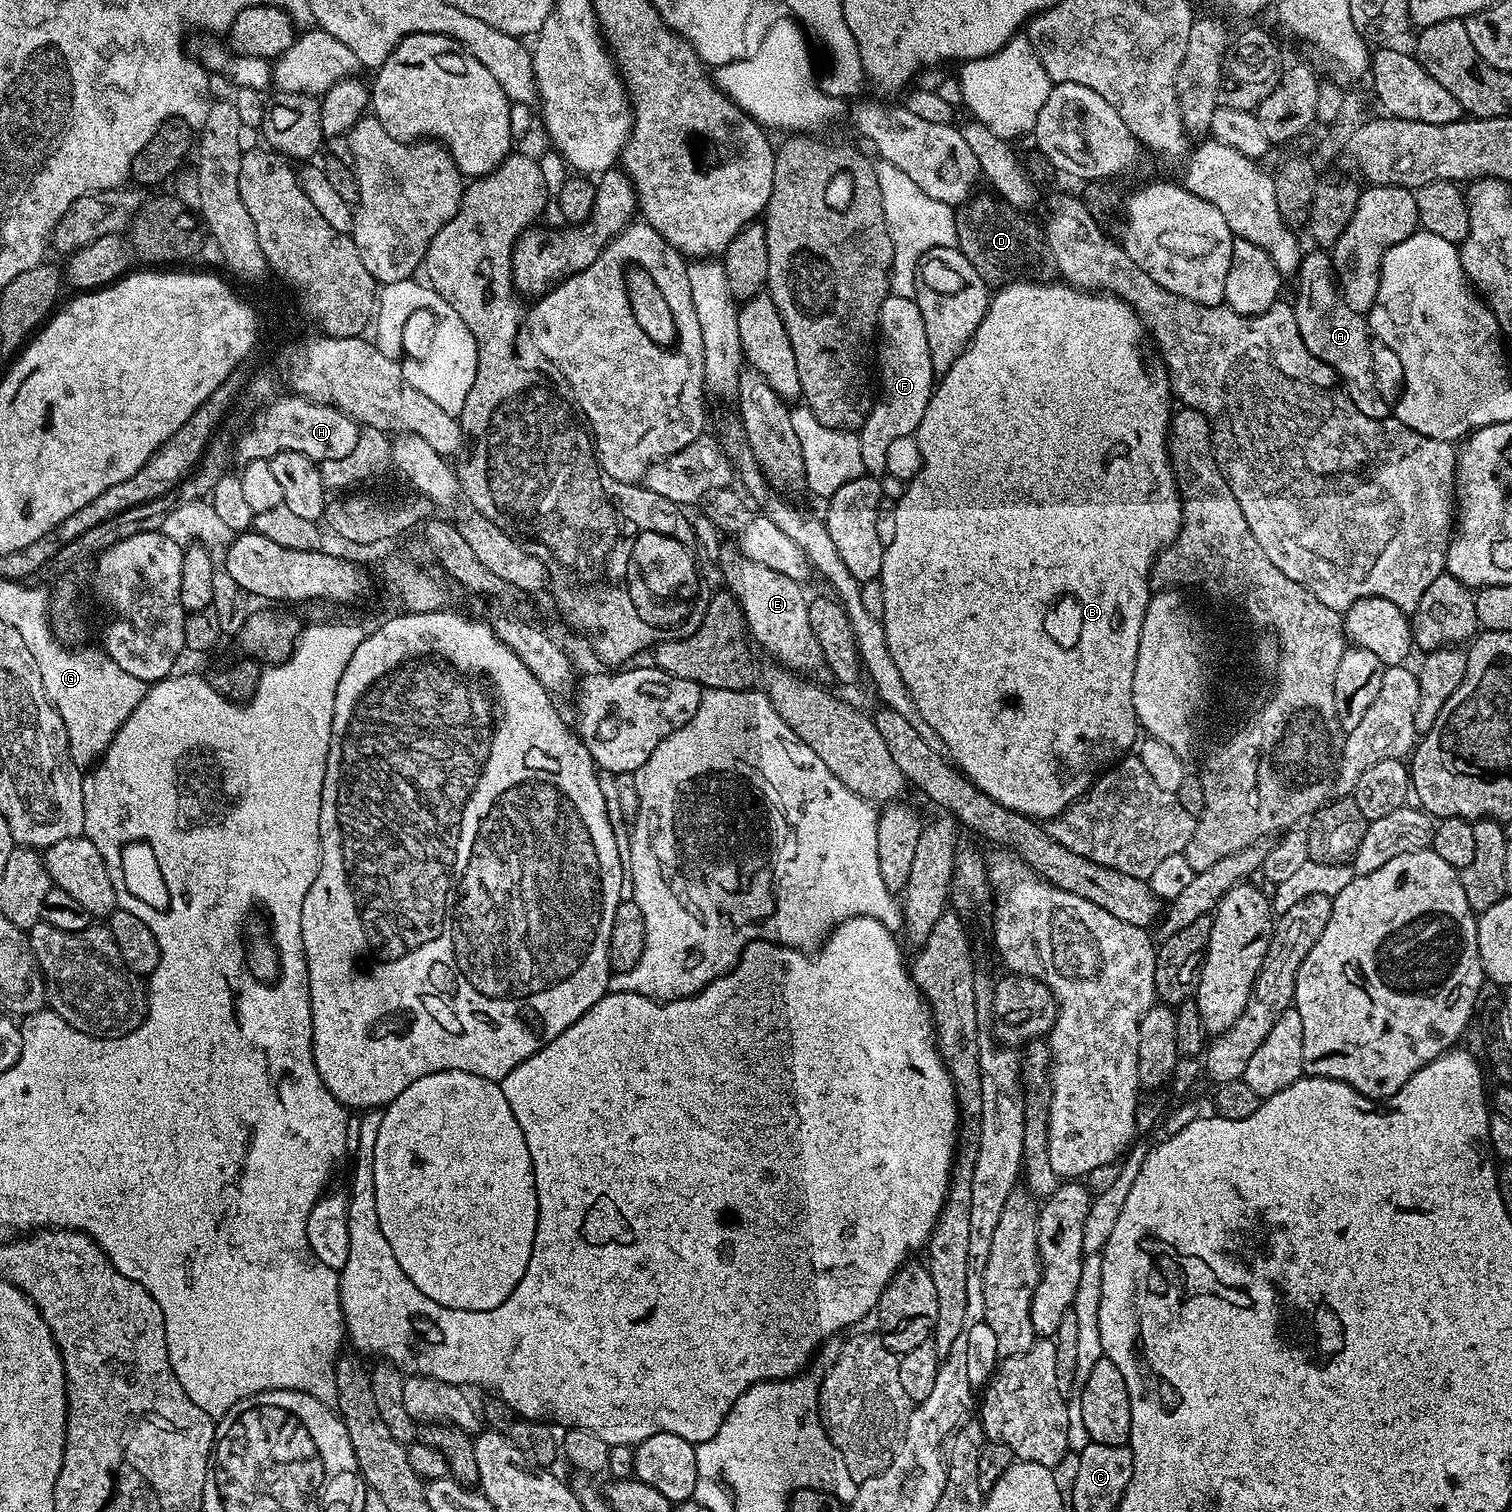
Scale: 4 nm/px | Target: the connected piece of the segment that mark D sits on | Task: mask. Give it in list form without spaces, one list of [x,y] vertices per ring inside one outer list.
[[[973,195],[955,209],[955,247],[989,286],[1003,286],[1021,278],[1031,278],[1036,282],[1051,281],[1057,275],[1056,264],[1041,233],[1032,229],[1031,222],[1024,217],[1027,215],[1021,209],[1011,208],[995,195],[987,195]]]

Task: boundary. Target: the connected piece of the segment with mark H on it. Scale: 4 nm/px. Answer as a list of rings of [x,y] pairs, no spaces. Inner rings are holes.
[[[295,394],[277,395],[273,402],[268,403],[259,412],[251,417],[252,429],[240,436],[234,444],[234,456],[241,465],[249,464],[255,460],[269,461],[272,457],[277,456],[279,452],[301,452],[306,454],[306,458],[317,462],[322,460],[333,460],[334,458],[346,458],[346,454],[350,454],[350,450],[354,450],[354,446],[358,446],[358,438],[360,437],[361,425],[355,420],[347,416],[328,404],[316,404],[312,400],[308,400],[304,396]]]

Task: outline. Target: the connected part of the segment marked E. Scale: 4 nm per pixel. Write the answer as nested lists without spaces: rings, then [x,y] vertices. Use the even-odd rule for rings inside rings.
[[[729,544],[718,554],[718,568],[725,582],[725,589],[732,593],[744,616],[745,627],[751,636],[778,661],[781,667],[815,681],[829,679],[828,667],[822,648],[808,625],[809,608],[803,585],[776,570],[767,569],[746,558],[735,545]]]

